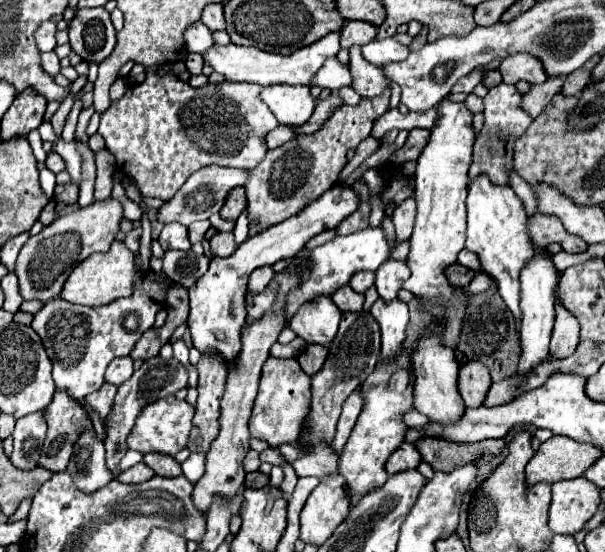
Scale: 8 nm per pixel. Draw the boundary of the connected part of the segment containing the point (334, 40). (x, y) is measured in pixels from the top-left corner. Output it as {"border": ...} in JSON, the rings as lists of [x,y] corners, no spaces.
{"border":[[[341,30],[331,32],[329,36],[323,36],[321,40],[313,42],[305,48],[299,48],[291,56],[265,52],[265,50],[259,50],[253,46],[235,46],[235,44],[217,46],[215,44],[215,48],[209,48],[209,52],[205,52],[203,60],[207,66],[211,66],[215,72],[223,74],[231,82],[255,82],[261,86],[267,86],[267,84],[305,84],[305,86],[309,86],[313,74],[321,68],[321,64],[329,56],[337,56],[337,52],[341,50],[339,34],[341,34]]]}

